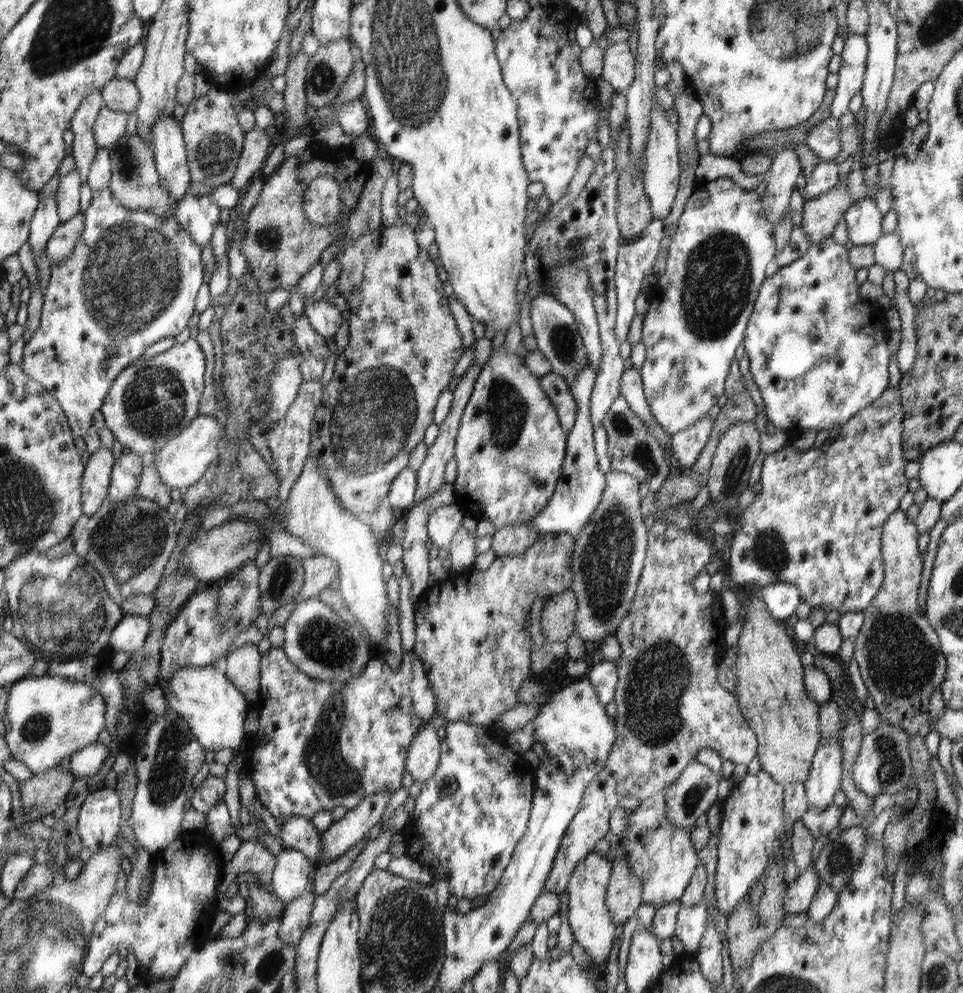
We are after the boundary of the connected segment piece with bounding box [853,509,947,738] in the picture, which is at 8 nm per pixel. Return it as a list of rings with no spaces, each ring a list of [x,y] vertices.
[[[898,509],[888,518],[888,526],[884,526],[884,590],[876,593],[876,602],[864,610],[863,626],[854,638],[853,657],[859,666],[860,675],[869,695],[875,702],[875,708],[881,720],[902,727],[907,733],[926,738],[932,729],[928,712],[932,691],[940,690],[946,675],[946,658],[940,648],[939,636],[928,622],[926,616],[918,612],[918,586],[922,572],[922,558],[916,546],[919,530],[916,523],[910,520],[907,511]]]

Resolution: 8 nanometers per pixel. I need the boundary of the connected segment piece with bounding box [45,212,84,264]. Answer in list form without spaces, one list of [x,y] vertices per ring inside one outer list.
[[[81,212],[76,213],[66,223],[60,223],[46,243],[45,252],[50,264],[68,257],[82,234],[84,234],[84,214]]]

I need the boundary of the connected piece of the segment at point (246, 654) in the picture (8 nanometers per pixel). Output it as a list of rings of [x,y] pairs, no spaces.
[[[244,643],[243,646],[230,652],[223,663],[227,678],[249,701],[257,701],[260,694],[260,660],[261,654],[254,643]]]

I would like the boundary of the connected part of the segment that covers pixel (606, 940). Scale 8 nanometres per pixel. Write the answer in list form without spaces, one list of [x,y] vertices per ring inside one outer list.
[[[592,851],[588,853],[588,857],[584,857],[584,860],[576,865],[576,870],[572,871],[571,880],[565,891],[568,897],[568,922],[575,942],[592,957],[593,965],[600,965],[600,967],[612,952],[612,940],[614,940],[614,930],[617,926],[606,908],[607,885],[611,879],[612,869],[613,863],[606,855]]]

